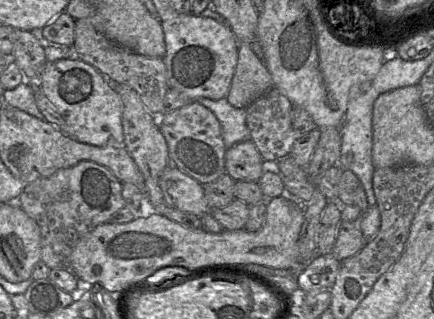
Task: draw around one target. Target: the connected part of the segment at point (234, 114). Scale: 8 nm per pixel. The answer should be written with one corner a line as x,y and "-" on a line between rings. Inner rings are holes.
200,97
195,99
195,101
211,110
217,117
221,125
222,137
226,149
239,142
251,139
246,123
245,108
232,106
226,97
219,100

